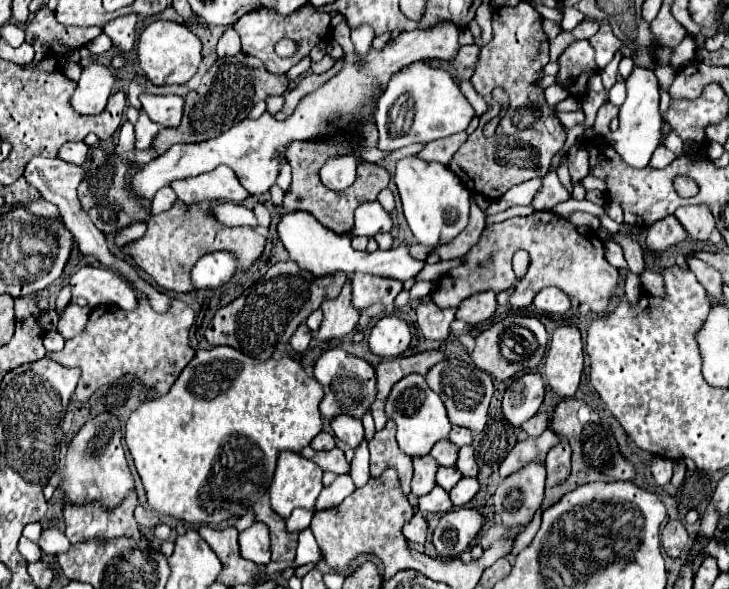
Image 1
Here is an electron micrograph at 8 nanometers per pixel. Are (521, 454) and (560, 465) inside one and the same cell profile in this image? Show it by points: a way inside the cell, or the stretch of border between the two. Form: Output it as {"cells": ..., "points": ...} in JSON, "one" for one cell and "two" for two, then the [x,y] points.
{"cells":"two","points":[[544,465],[544,461],[546,460],[549,450],[551,450],[553,446],[558,446],[560,444],[560,437]]}

